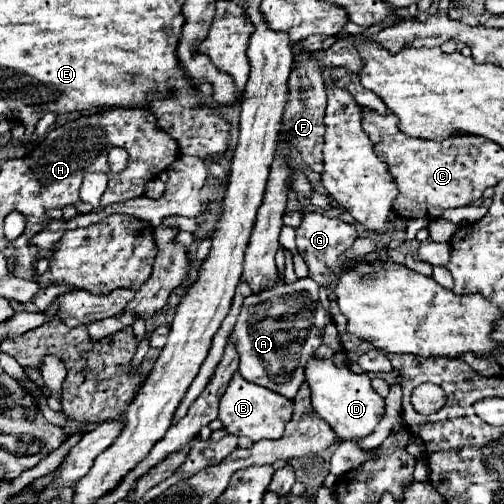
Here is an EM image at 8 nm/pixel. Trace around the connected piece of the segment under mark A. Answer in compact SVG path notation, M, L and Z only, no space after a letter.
M298 278L292 284L280 280L272 290L246 296L238 322L228 336L228 342L236 346L240 356L238 372L248 382L292 400L304 380L306 362L322 344L322 332L330 322L330 314L326 310L322 314L318 284L312 278Z

